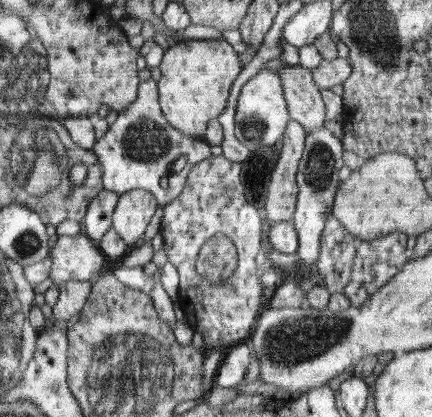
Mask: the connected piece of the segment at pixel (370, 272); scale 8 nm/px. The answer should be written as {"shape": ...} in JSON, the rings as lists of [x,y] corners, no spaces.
{"shape":[[[391,233],[371,241],[359,241],[357,253],[353,258],[351,279],[345,285],[344,293],[350,300],[350,306],[359,308],[375,291],[387,284],[399,269],[409,261],[411,252],[407,250],[407,235],[404,233]]]}

